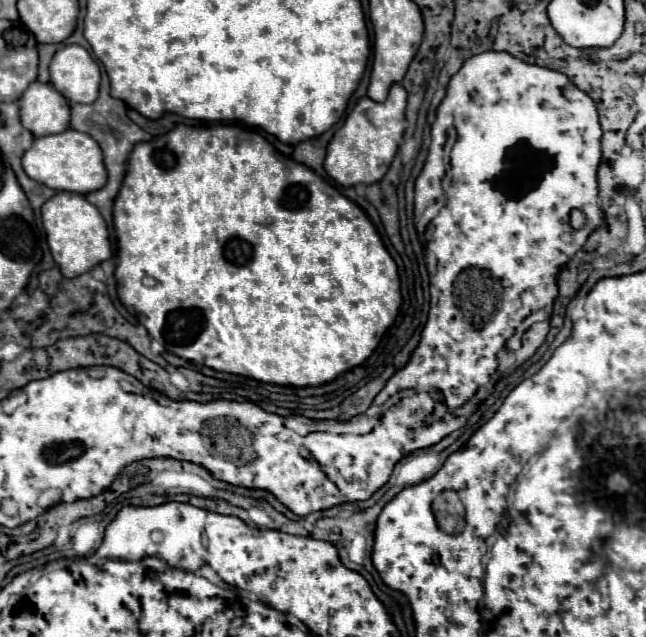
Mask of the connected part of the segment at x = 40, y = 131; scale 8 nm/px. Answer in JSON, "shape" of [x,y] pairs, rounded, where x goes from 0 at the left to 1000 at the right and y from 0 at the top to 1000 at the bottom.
{"shape":[[[53,127],[28,155],[34,196],[53,215],[96,209],[108,199],[108,162],[77,130]]]}

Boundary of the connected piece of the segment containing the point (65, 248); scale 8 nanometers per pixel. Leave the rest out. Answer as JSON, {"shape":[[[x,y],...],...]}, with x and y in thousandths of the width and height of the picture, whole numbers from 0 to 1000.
{"shape":[[[93,300],[80,312],[74,312],[65,322],[65,347],[71,359],[71,375],[74,388],[80,394],[84,410],[90,413],[96,432],[102,435],[121,435],[152,413],[164,410],[173,403],[173,388],[167,375],[167,356],[152,334],[152,328],[133,316],[130,306],[124,303],[105,303]]]}

